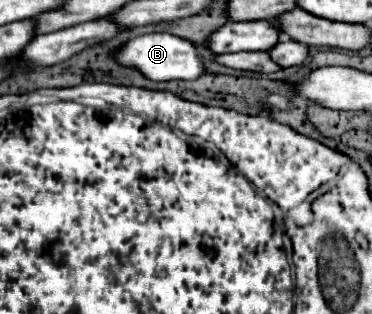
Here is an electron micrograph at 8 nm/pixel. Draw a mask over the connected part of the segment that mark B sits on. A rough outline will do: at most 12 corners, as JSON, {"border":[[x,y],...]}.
{"border":[[174,34],[136,36],[122,66],[156,82],[208,74],[198,46]]}

